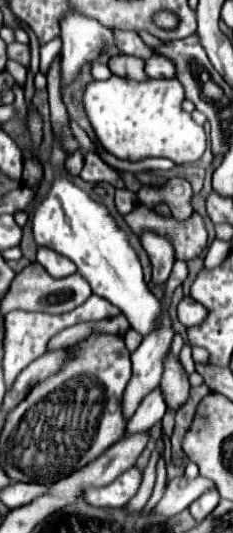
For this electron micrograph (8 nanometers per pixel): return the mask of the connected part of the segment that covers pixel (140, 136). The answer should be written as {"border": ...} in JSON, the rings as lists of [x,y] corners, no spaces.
{"border":[[[112,76],[104,82],[94,80],[84,92],[84,108],[100,144],[120,160],[162,156],[174,164],[196,162],[206,150],[206,132],[182,108],[182,102],[184,86],[176,78],[136,82]]]}

